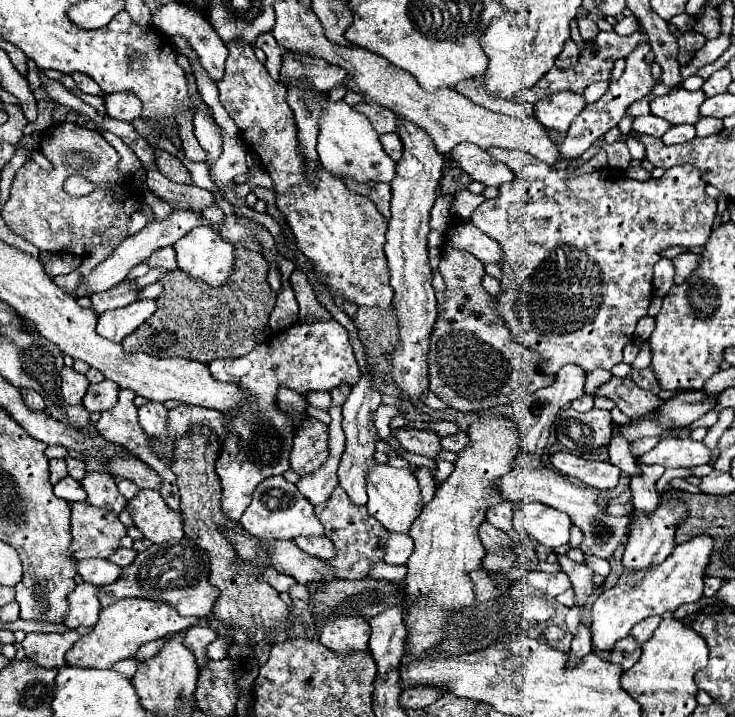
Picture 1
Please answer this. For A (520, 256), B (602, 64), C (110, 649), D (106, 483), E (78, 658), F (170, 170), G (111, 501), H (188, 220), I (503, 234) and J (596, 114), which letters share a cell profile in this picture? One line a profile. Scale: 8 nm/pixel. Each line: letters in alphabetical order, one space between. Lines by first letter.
A I
B
C E
D G
F
H
J

